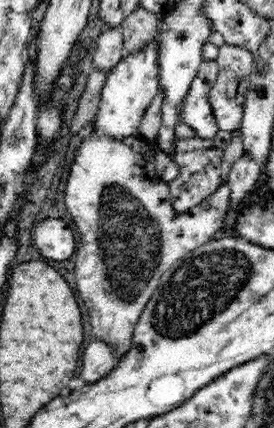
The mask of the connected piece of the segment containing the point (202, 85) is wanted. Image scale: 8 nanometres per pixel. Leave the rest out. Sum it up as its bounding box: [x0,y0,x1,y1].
[179,61,220,139]

